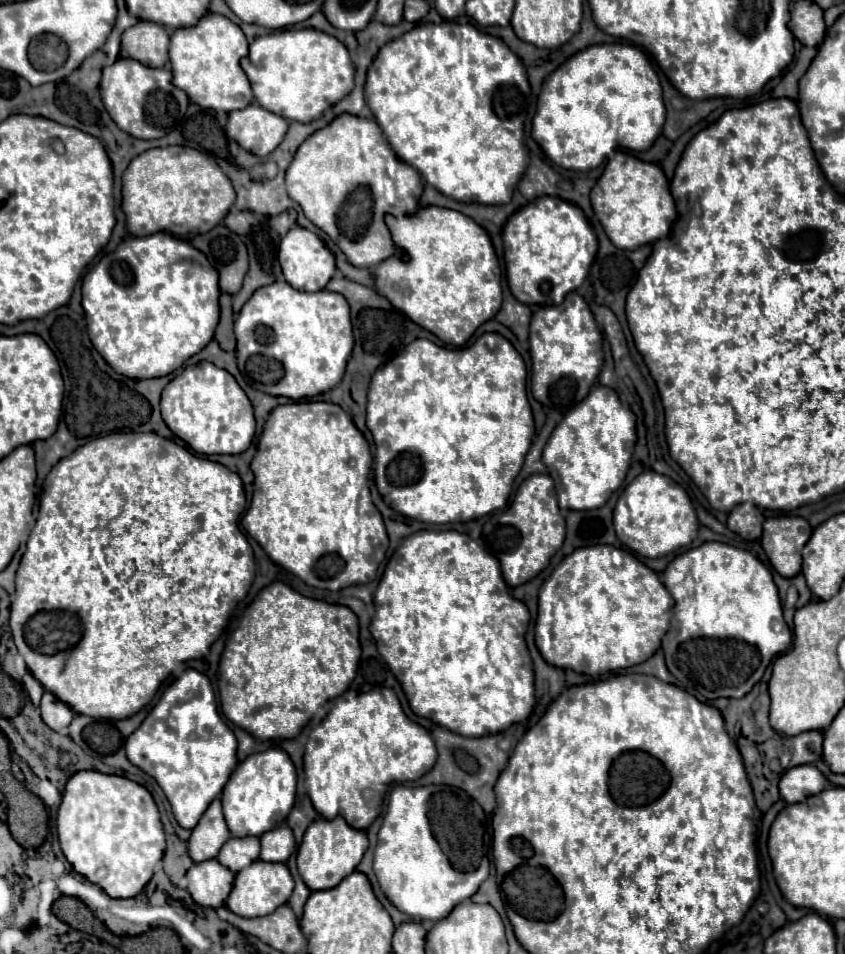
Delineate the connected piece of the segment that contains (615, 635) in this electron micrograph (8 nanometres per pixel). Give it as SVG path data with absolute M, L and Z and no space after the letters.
M592 545L572 551L540 587L534 635L550 665L596 677L654 655L670 617L672 597L650 567L628 549Z

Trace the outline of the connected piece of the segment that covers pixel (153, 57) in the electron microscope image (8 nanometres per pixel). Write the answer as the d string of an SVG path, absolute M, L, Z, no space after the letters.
M138 21L122 33L122 49L146 67L168 63L168 31L152 21Z

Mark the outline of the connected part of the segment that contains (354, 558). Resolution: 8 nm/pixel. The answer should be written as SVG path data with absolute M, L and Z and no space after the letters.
M304 401L272 409L250 467L254 471L254 493L250 509L242 517L242 525L274 563L292 571L308 585L330 591L370 583L376 577L378 565L386 557L388 539L382 515L374 507L368 488L372 452L364 435L340 405Z

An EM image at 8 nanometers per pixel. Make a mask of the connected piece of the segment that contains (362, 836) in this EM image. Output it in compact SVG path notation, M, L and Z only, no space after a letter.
M318 817L304 833L304 839L298 847L298 871L304 879L304 883L312 891L320 889L332 889L336 887L344 877L348 877L356 865L360 863L364 851L368 847L368 839L364 831L358 831L350 827L344 819L324 819Z

